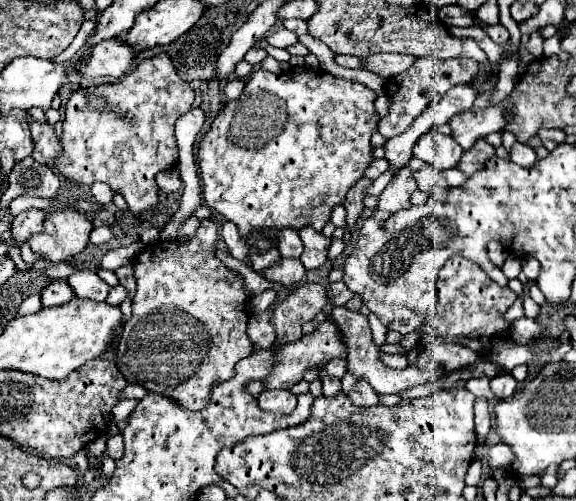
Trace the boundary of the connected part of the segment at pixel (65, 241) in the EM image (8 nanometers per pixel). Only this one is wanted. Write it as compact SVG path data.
M56 210L46 216L44 230L30 236L30 248L52 262L66 262L86 248L90 232L92 222L78 210Z

